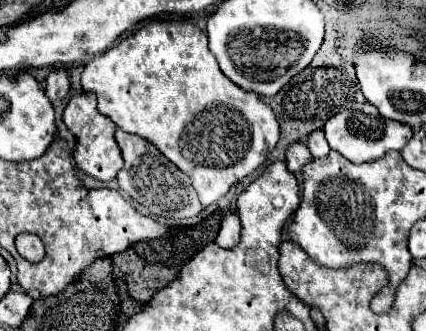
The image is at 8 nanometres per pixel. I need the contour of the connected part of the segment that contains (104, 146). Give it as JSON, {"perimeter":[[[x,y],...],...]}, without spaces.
{"perimeter":[[[85,91],[73,95],[69,99],[65,111],[63,111],[63,123],[77,139],[77,145],[75,145],[75,151],[73,151],[77,167],[85,175],[89,175],[89,177],[93,177],[97,181],[103,181],[103,183],[113,181],[117,177],[119,169],[123,167],[123,157],[121,157],[119,145],[117,145],[117,141],[113,137],[113,133],[115,133],[113,121],[97,111],[97,95],[85,93]]]}

